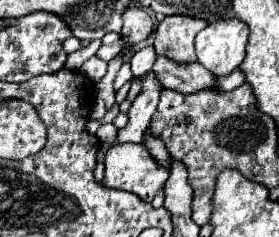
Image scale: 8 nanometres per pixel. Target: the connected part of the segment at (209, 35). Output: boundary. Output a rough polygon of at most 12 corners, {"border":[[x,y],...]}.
{"border":[[210,23],[196,35],[198,63],[216,77],[244,61],[248,27]]}

